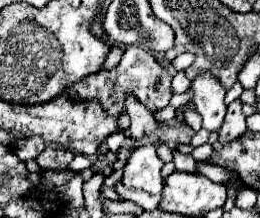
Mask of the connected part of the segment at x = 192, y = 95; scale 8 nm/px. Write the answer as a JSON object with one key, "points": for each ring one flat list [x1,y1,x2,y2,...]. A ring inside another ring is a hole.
{"points":[[199,75,191,89,183,95,173,93,171,105,177,109,181,105,187,105,189,101,195,103,197,113,203,117,203,129,207,131,219,131,227,113,225,105,225,87,213,79,213,75]]}

